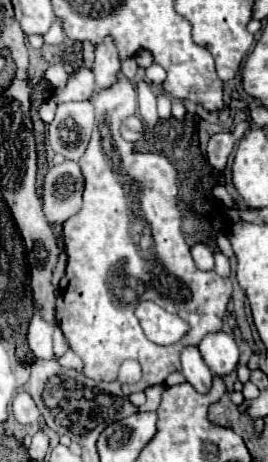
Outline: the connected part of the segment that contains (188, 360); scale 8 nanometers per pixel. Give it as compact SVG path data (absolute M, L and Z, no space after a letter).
M185 348L185 352L181 354L181 366L183 366L185 380L199 394L207 394L211 384L213 384L213 374L209 372L205 362L201 360L201 354L197 348Z

